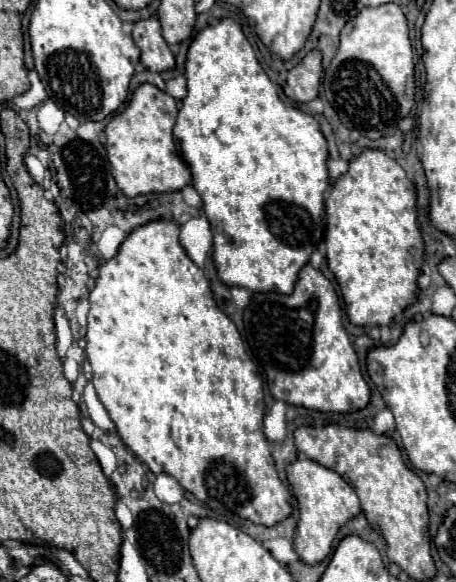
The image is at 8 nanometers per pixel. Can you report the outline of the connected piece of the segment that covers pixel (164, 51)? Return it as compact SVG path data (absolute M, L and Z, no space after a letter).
M157 18L137 20L133 24L133 42L141 50L141 64L151 72L169 70L175 66L175 58L161 36L161 24Z

